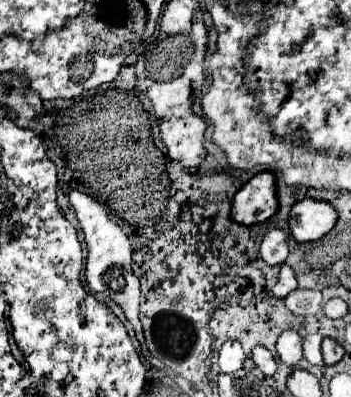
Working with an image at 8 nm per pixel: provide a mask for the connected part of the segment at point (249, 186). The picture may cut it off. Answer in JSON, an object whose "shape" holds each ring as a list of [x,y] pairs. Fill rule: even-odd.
{"shape":[[[270,171],[254,175],[236,195],[230,209],[230,219],[240,225],[264,223],[278,209],[274,175]]]}

